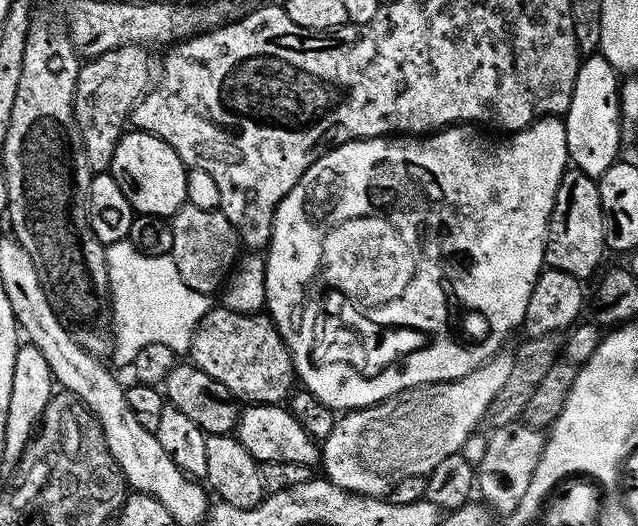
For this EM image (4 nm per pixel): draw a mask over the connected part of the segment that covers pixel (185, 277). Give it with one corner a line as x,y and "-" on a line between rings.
186,206
172,217
169,228
169,256
173,259
175,280
186,293
212,297
234,271
239,237
217,210

